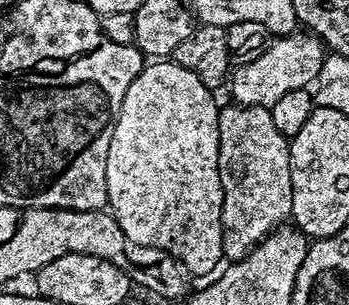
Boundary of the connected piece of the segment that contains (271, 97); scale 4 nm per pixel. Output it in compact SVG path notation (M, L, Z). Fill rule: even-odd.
M297 31L289 36L273 40L268 50L254 63L237 68L231 74L231 100L238 105L262 105L270 107L286 95L286 91L308 89L315 82L326 56L326 46L319 37L308 31Z

